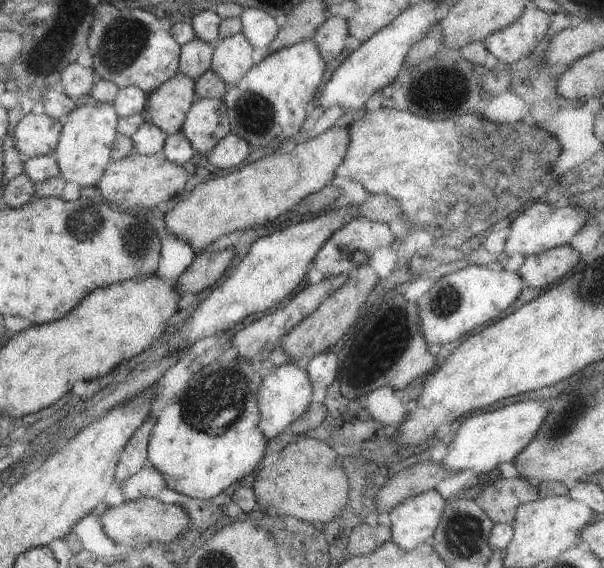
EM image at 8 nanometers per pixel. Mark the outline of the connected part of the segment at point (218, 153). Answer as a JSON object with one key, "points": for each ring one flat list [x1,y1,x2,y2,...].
{"points":[[229,132,205,154,205,158,211,166,227,170,241,164,249,153,249,144,243,138]]}

